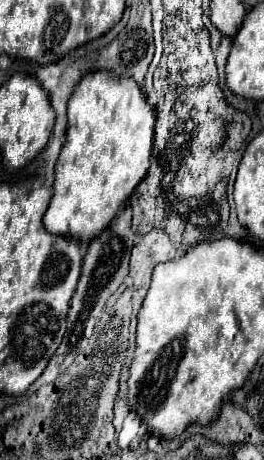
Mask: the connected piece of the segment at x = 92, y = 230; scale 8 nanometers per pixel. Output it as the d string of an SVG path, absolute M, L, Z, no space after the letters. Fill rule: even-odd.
M98 70L94 74L84 76L80 80L80 84L76 86L70 102L68 102L68 132L66 132L66 142L64 142L62 152L60 152L58 162L56 162L54 198L50 200L50 206L44 214L44 228L54 236L70 236L70 238L76 238L76 240L94 240L98 234L102 234L102 230L106 230L106 226L110 226L110 222L116 218L116 214L124 208L124 202L128 200L128 196L134 192L134 188L146 176L148 166L150 166L150 156L152 156L152 140L154 140L154 108L146 102L144 92L136 86L136 82L132 78L122 78L122 82L114 82L114 78L110 78L110 74L106 74L106 70Z

